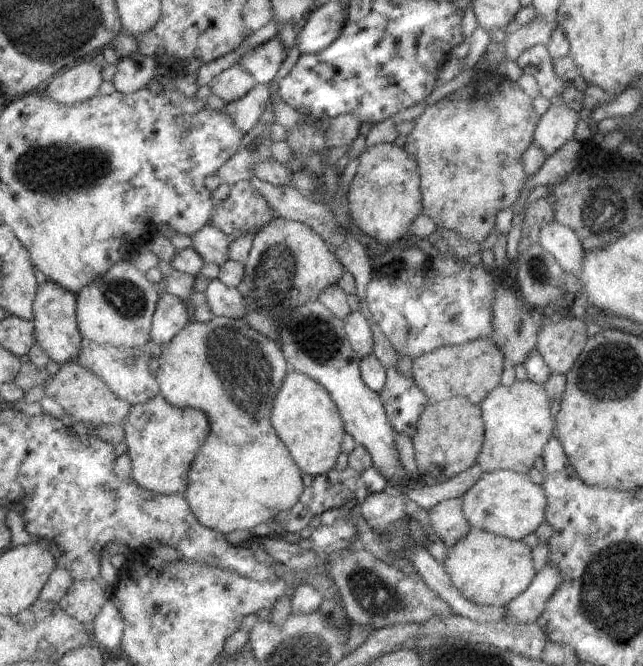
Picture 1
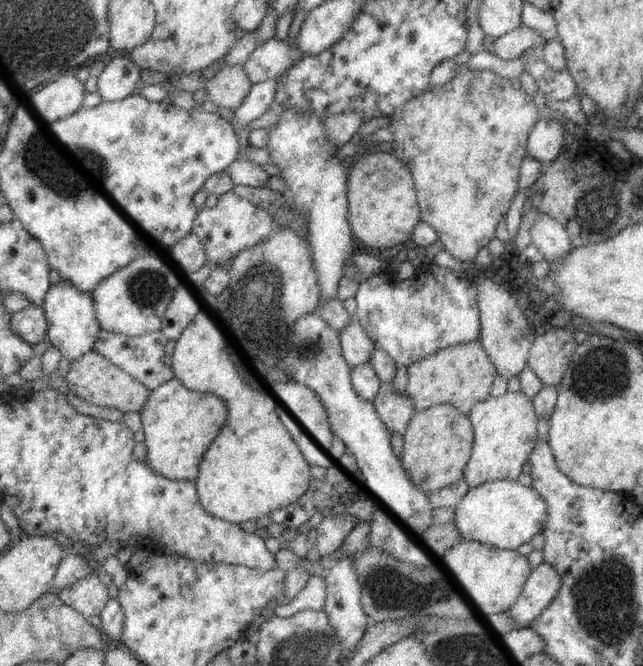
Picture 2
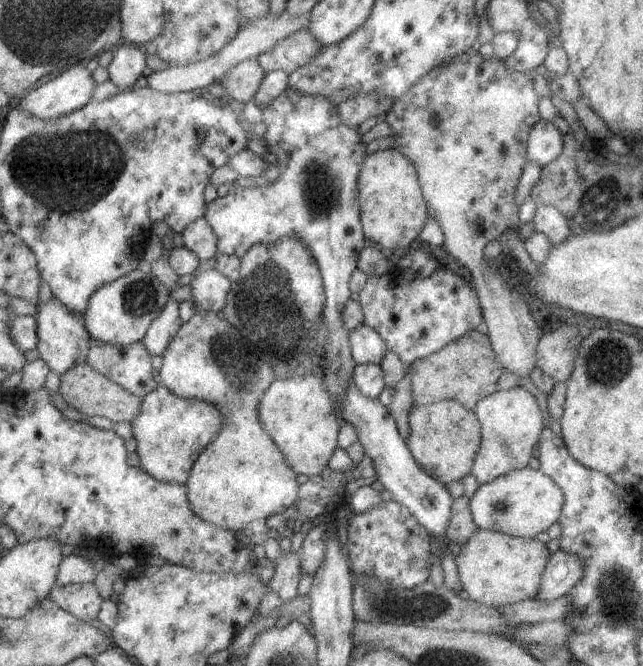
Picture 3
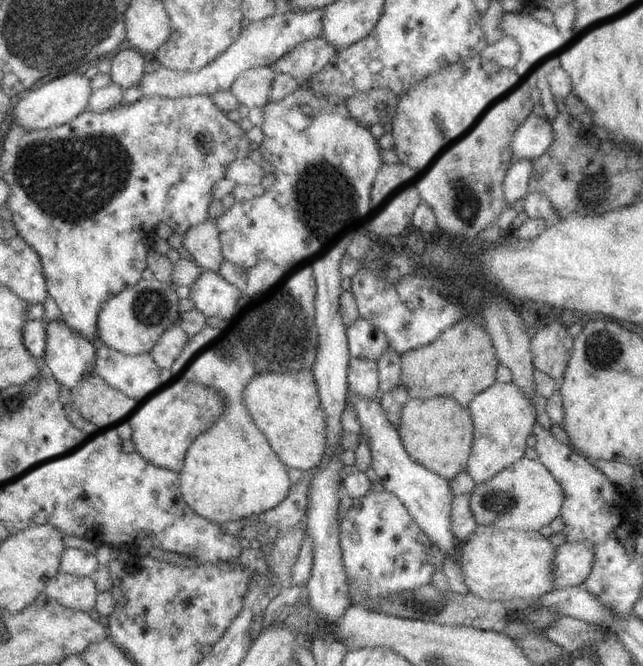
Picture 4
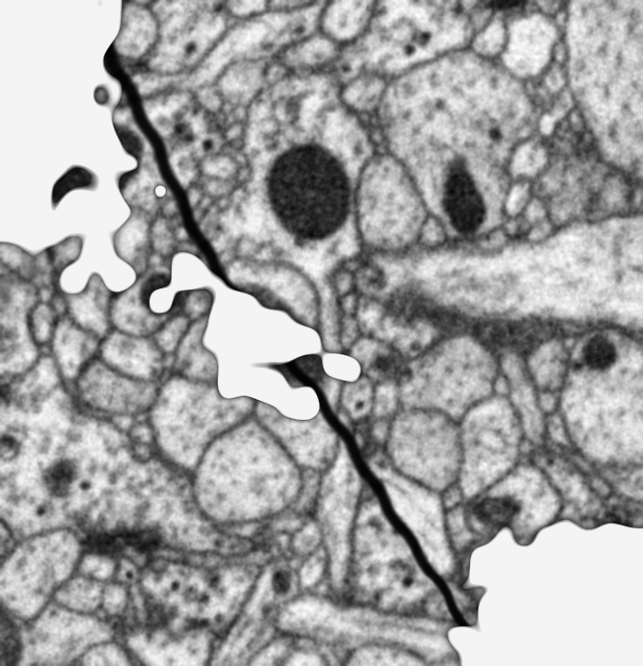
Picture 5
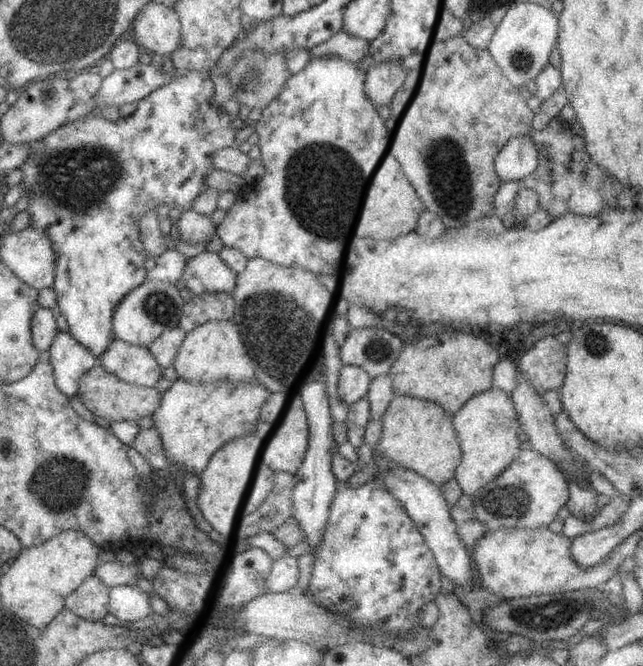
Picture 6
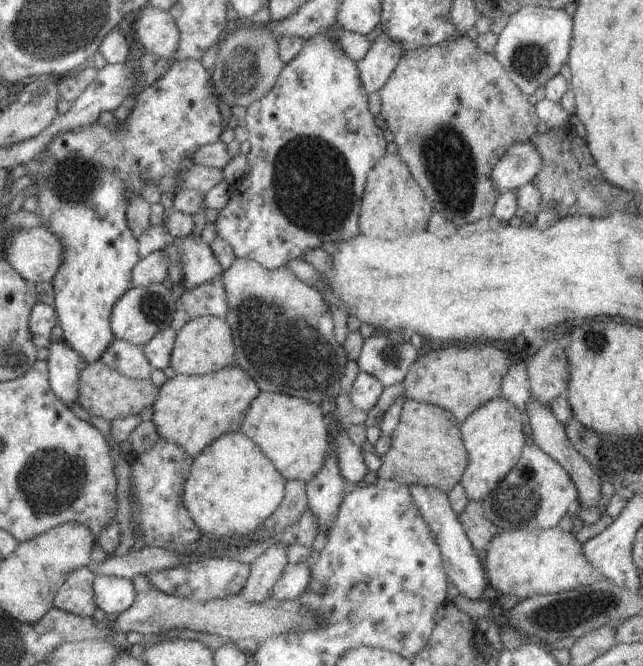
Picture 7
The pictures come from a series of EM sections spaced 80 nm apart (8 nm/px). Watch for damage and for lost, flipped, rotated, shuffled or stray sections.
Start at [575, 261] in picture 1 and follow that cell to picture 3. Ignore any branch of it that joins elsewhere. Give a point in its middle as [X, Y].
[547, 220]

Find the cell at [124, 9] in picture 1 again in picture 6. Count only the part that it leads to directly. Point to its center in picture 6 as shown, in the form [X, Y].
[156, 28]

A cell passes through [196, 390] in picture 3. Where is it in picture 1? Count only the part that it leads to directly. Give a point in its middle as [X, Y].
[243, 475]

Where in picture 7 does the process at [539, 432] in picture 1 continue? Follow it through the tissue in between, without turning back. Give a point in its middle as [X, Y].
[494, 434]

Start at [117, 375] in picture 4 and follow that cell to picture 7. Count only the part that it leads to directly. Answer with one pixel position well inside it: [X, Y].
[130, 360]

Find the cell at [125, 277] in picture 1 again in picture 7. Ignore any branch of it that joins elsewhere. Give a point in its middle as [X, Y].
[141, 312]

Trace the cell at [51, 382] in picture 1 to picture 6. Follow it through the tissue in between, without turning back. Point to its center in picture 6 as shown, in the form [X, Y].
[102, 395]

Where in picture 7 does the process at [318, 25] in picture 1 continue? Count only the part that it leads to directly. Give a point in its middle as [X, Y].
[359, 13]

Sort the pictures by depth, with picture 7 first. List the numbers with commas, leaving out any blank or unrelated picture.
7, 6, 5, 4, 3, 2, 1

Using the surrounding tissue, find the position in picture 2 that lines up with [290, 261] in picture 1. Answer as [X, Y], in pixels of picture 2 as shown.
[279, 270]

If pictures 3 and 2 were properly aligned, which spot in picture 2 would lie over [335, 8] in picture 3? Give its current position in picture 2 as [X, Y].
[329, 13]

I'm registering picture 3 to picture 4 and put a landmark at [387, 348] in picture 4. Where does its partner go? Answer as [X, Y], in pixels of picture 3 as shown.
[393, 357]

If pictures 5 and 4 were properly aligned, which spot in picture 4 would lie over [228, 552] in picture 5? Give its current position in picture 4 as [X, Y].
[215, 551]

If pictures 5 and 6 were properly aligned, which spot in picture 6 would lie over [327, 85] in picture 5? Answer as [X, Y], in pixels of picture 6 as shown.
[343, 86]

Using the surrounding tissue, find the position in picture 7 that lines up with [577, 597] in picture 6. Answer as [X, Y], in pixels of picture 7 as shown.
[580, 598]

